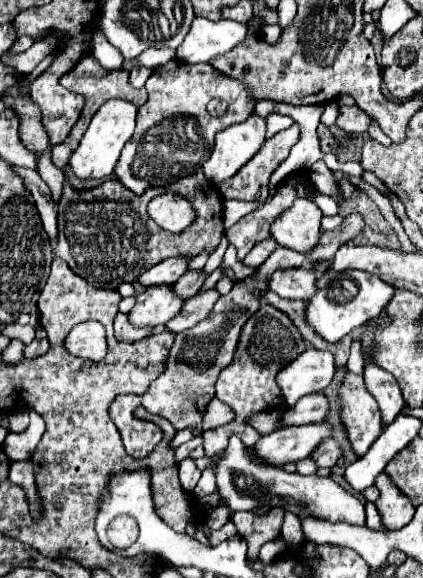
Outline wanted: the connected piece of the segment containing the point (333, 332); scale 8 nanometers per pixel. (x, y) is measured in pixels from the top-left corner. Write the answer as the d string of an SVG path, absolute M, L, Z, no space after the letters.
M325 271L317 277L315 285L315 295L305 301L305 319L327 343L337 343L353 329L379 317L395 295L395 289L389 283L365 271L351 271L349 275L343 275L343 271Z

